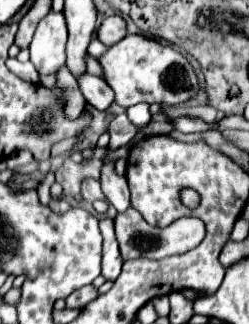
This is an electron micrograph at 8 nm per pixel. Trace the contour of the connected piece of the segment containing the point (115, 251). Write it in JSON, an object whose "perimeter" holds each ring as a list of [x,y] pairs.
{"perimeter":[[[105,218],[99,222],[101,234],[103,234],[103,262],[101,262],[101,276],[105,280],[117,280],[123,260],[119,254],[119,246],[115,240],[115,230],[113,230],[113,220]]]}

